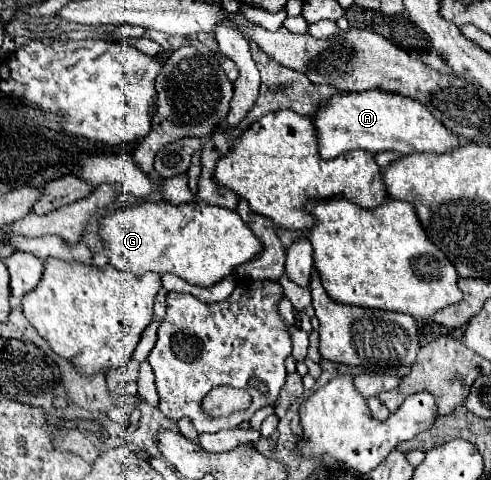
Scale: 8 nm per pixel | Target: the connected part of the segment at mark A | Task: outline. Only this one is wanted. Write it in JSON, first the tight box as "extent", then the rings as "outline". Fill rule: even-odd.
{"extent":[312,91,460,159],"outline":[[[386,91],[336,93],[318,105],[312,123],[318,131],[318,153],[322,159],[334,159],[340,153],[354,149],[364,149],[370,153],[400,151],[402,155],[410,155],[420,151],[446,153],[460,145],[458,137],[440,125],[440,121],[434,121],[432,113],[424,105]]]}

